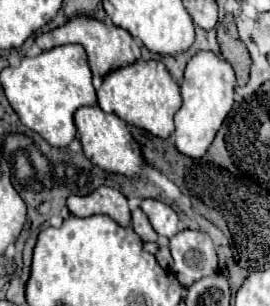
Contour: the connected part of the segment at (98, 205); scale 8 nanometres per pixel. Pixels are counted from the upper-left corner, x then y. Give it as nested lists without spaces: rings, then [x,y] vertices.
[[[103,185],[89,195],[67,197],[67,207],[77,217],[89,217],[95,213],[109,215],[111,219],[115,219],[123,227],[127,227],[129,219],[131,219],[125,195],[113,187],[103,187]]]

